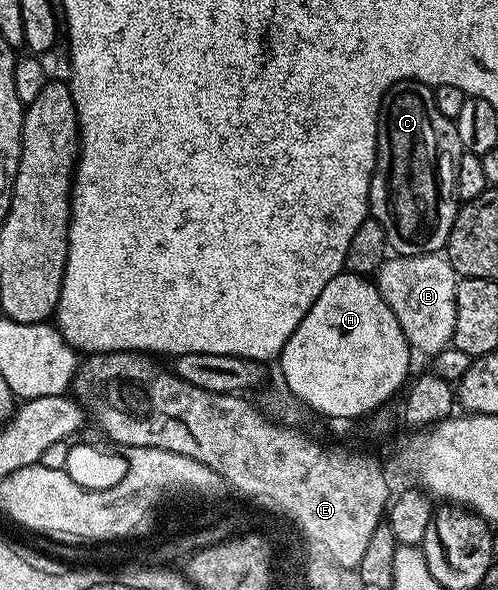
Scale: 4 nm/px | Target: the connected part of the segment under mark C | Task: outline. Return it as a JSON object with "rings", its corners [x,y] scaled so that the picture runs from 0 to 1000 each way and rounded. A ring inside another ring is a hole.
{"rings":[[[801,137],[767,168],[751,237],[755,288],[747,292],[739,351],[773,388],[777,414],[807,436],[884,429],[900,414],[920,356],[916,276],[928,254],[914,203],[880,188],[869,146]]]}

